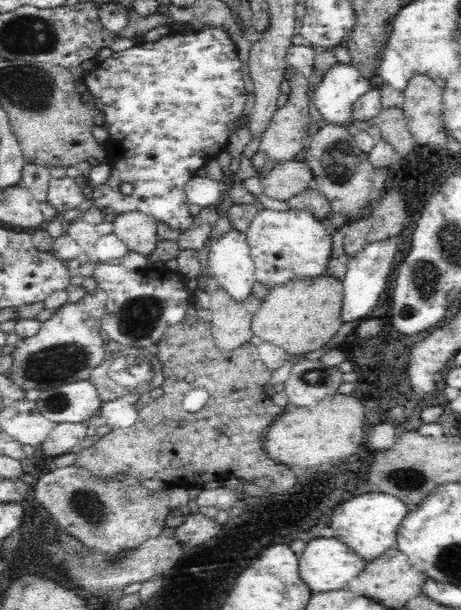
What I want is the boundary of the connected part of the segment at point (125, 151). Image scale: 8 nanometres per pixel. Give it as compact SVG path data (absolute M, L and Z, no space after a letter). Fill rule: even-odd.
M204 26L200 31L188 32L186 35L179 33L171 33L169 36L162 37L158 41L146 42L138 44L131 49L125 51L114 52L110 57L95 67L91 71L82 71L82 81L85 83L88 91L94 98L97 112L102 112L106 116L106 120L102 123L102 127L109 133L108 139L104 141L106 148L105 162L110 165L110 173L107 182L100 185L92 185L92 201L94 205L106 215L113 213L120 215L128 213L128 211L139 211L140 213L151 215L158 221L168 224L182 233L188 229L193 222L193 216L188 209L188 200L185 192L185 183L194 175L200 168L204 168L210 160L215 159L221 152L226 150L228 145L228 137L232 135L233 129L236 127L239 119L243 115L243 110L246 105L246 90L244 89L244 81L242 80L242 71L240 70L241 61L238 58L236 43L230 39L228 31L220 27ZM123 183L131 183L133 192L131 195L124 195L120 192L120 186Z

